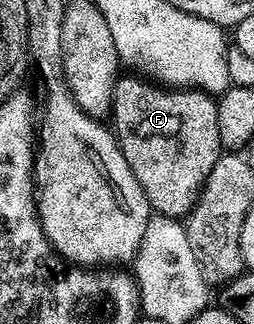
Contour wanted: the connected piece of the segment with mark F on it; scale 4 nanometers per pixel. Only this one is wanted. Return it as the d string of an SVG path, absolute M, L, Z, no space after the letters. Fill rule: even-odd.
M117 77L112 88L110 122L114 127L116 141L120 143L122 156L126 156L126 164L130 164L130 172L134 172L138 184L142 184L142 192L146 192L149 207L157 215L180 220L193 207L201 186L215 162L221 158L222 147L218 132L217 99L195 88L168 89L172 90L163 90L162 87L155 86L152 82L143 82L140 78Z

